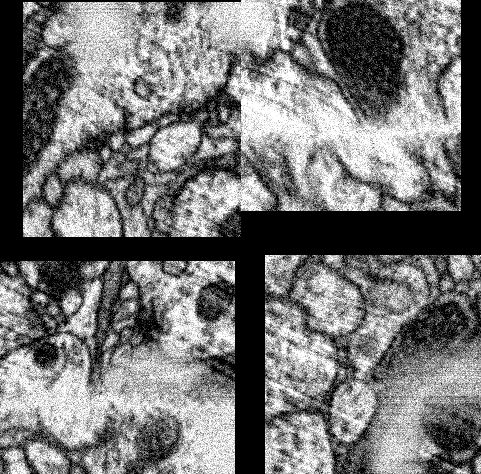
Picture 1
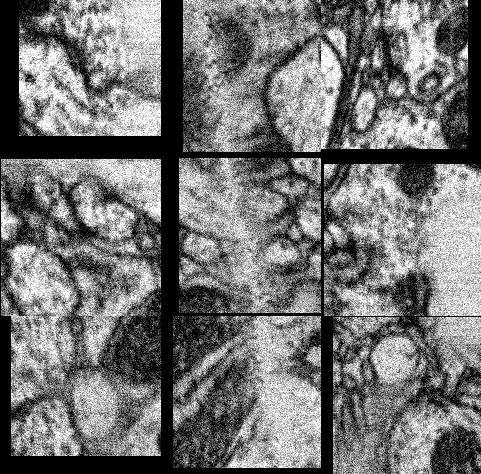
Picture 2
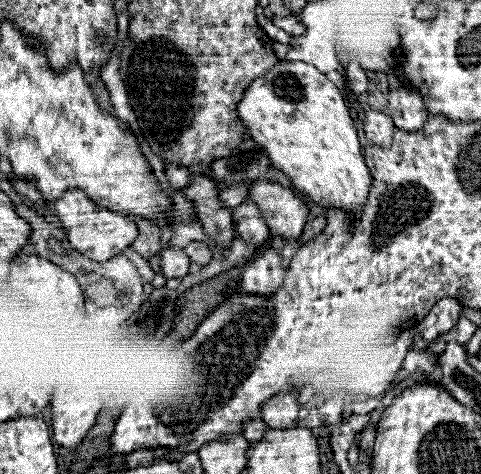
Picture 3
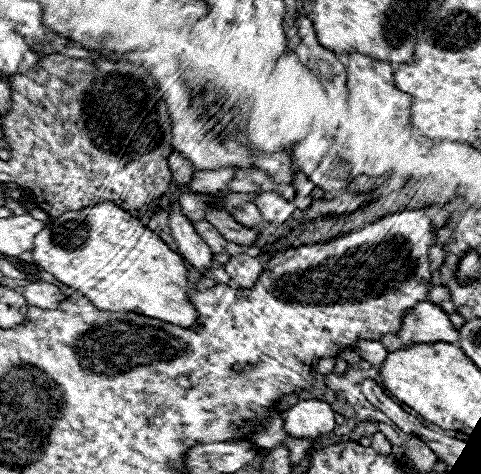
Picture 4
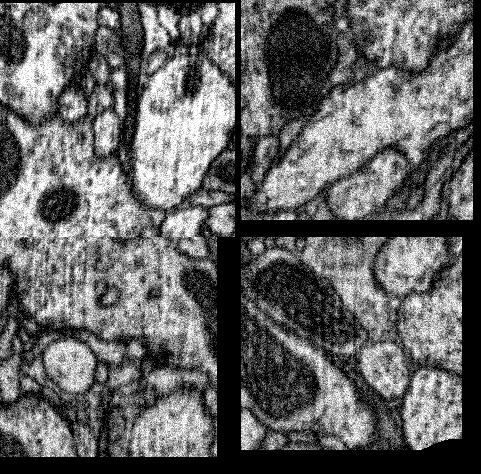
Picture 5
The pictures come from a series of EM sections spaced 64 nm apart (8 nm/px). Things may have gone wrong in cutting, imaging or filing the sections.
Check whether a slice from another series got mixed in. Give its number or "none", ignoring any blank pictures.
none

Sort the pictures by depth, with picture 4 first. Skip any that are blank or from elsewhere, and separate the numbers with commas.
4, 3, 1, 5, 2

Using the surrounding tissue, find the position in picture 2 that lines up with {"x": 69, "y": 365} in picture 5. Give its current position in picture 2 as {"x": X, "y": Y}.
{"x": 393, "y": 360}

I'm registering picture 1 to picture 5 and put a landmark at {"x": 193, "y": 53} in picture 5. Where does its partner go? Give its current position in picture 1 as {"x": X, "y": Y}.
{"x": 48, "y": 330}

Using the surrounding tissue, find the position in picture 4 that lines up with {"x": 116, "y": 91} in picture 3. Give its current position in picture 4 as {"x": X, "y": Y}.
{"x": 159, "y": 67}

